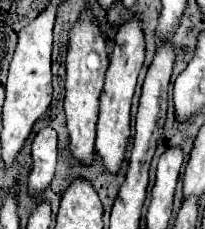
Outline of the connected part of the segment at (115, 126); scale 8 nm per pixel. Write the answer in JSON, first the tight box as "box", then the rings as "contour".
{"box":[96,20,144,176],"contour":[[[138,20],[124,22],[116,34],[116,44],[110,56],[110,66],[106,72],[106,84],[104,92],[100,96],[100,116],[98,116],[98,128],[96,128],[96,152],[102,158],[106,170],[116,176],[124,156],[126,156],[126,146],[130,142],[130,106],[132,106],[132,96],[136,88],[136,78],[144,62],[144,34],[142,34],[142,24]]]}

